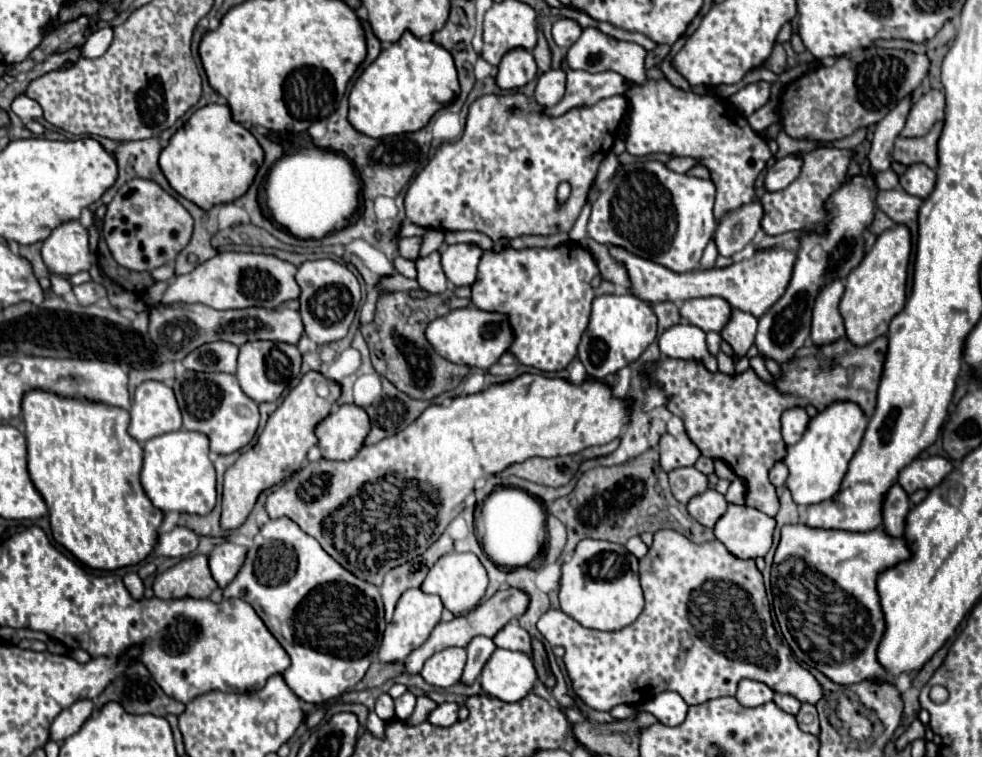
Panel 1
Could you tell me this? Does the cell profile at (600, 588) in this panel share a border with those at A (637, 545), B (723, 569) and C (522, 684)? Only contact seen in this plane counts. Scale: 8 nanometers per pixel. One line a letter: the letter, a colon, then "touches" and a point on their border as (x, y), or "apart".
A: touches (630, 552)
B: touches (621, 627)
C: apart

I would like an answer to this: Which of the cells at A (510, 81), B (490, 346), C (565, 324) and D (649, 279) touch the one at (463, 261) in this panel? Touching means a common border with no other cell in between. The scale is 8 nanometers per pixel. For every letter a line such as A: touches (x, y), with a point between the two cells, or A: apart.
A: apart
B: apart
C: touches (477, 268)
D: apart

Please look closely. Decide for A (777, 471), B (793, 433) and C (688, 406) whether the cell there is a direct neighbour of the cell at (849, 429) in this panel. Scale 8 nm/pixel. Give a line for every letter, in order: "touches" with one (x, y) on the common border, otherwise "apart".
A: touches (787, 472)
B: touches (802, 434)
C: touches (847, 401)

